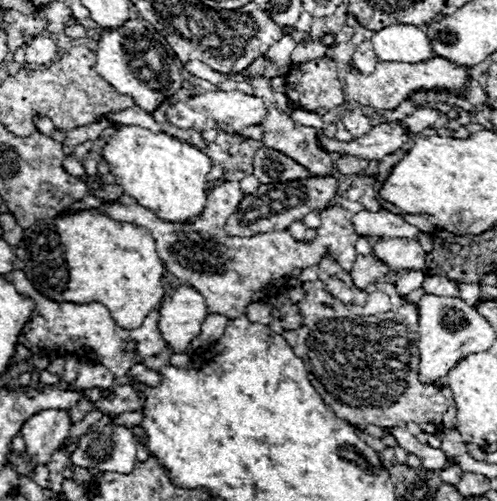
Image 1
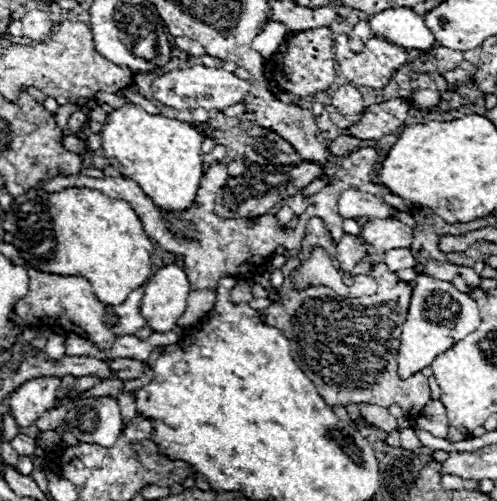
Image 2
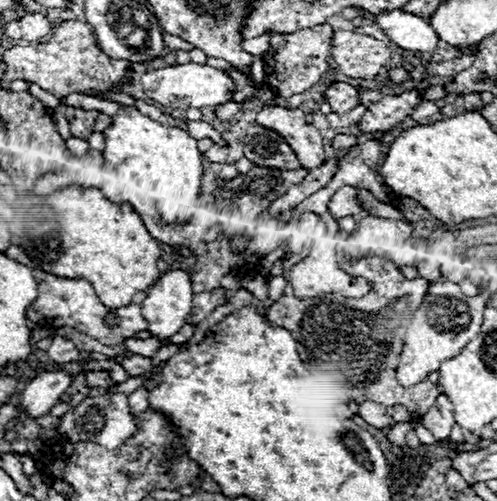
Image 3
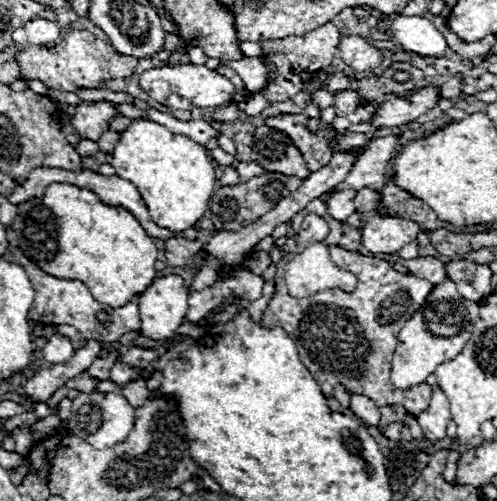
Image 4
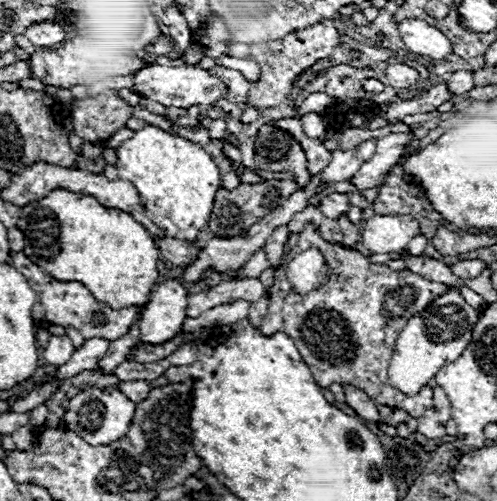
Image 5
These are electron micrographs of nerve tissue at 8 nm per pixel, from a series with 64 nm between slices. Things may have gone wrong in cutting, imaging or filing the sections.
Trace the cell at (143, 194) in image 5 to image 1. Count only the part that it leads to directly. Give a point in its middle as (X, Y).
(163, 174)

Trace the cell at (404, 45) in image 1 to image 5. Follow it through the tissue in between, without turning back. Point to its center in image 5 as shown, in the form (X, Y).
(422, 38)

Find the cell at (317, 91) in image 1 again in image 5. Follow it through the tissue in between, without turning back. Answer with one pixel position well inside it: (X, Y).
(281, 62)

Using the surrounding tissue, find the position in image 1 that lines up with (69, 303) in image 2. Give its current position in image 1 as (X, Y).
(84, 330)

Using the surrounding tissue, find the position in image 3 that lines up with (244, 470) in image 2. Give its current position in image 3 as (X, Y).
(248, 471)

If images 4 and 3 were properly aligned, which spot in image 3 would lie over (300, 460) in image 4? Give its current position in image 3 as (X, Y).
(304, 461)

